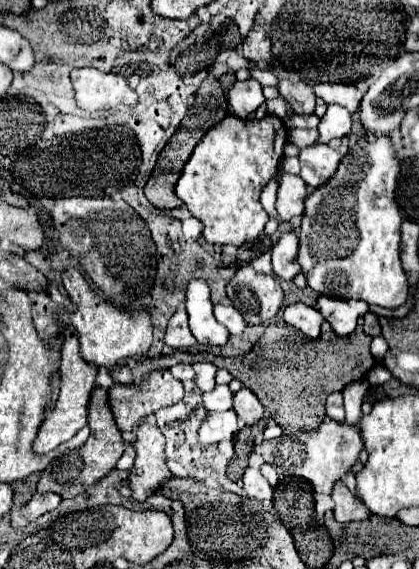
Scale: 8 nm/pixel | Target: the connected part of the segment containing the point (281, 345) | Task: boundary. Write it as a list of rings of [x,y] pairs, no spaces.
[[[273,323],[249,353],[239,357],[217,357],[209,353],[209,363],[227,369],[235,379],[249,387],[283,433],[291,435],[319,427],[325,419],[327,395],[365,377],[375,363],[369,341],[371,337],[365,335],[361,325],[357,325],[355,333],[339,337],[325,323],[319,339],[309,339],[291,325]]]

